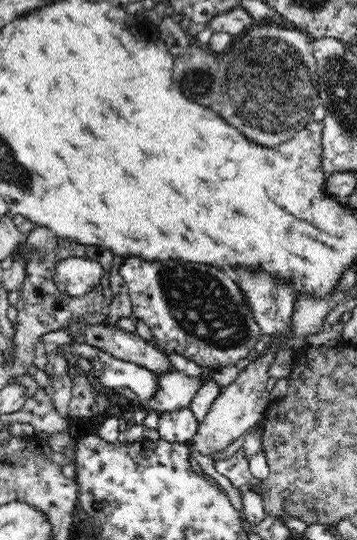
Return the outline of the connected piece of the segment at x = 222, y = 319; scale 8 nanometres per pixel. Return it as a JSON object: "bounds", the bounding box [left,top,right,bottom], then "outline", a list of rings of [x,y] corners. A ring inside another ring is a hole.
{"bounds":[119,256,262,373],"outline":[[[131,256],[124,259],[119,273],[128,286],[134,315],[150,328],[157,345],[169,353],[196,362],[210,373],[220,367],[236,365],[240,359],[246,359],[262,337],[260,323],[256,321],[255,313],[252,312],[251,305],[248,305],[243,289],[240,289],[240,285],[236,284],[228,272],[218,267],[178,260],[169,263],[152,262]]]}

